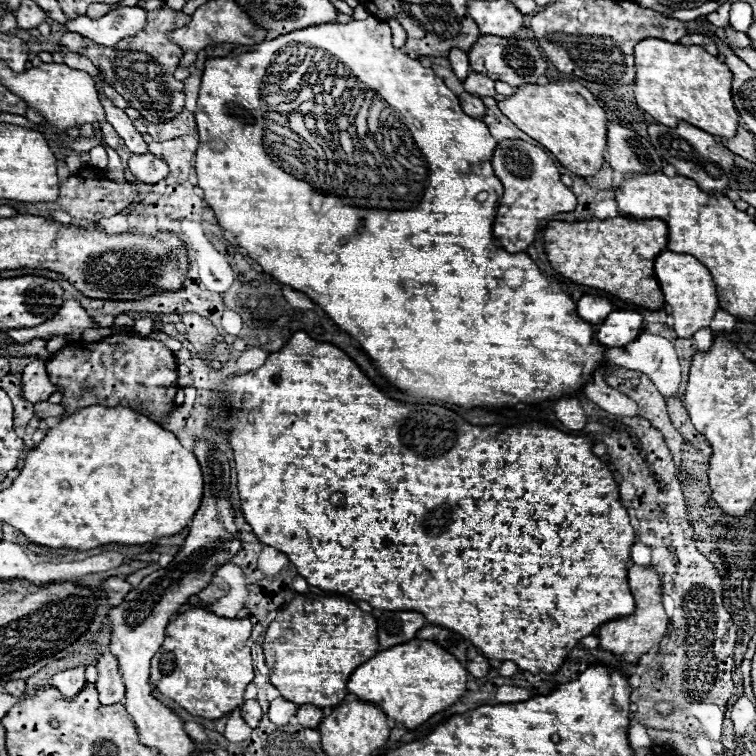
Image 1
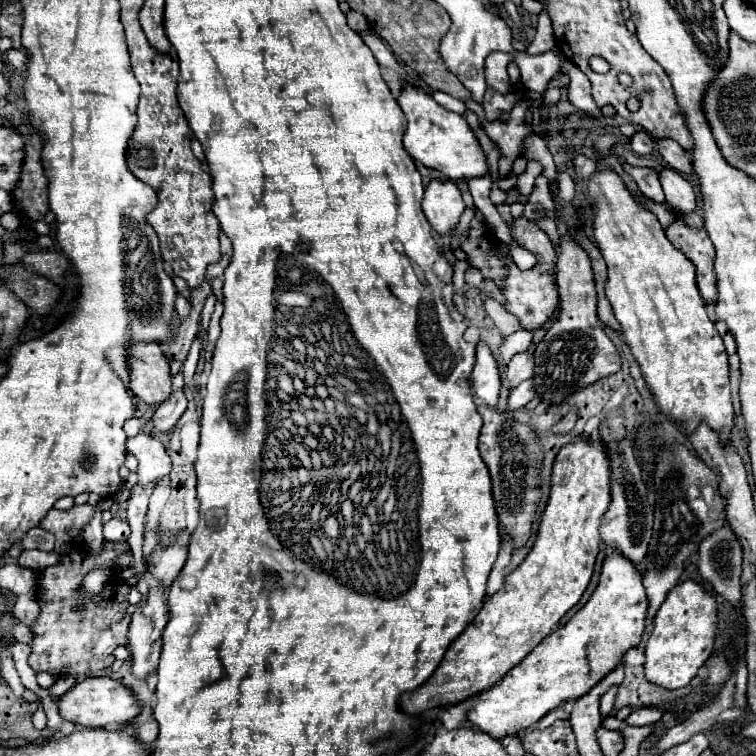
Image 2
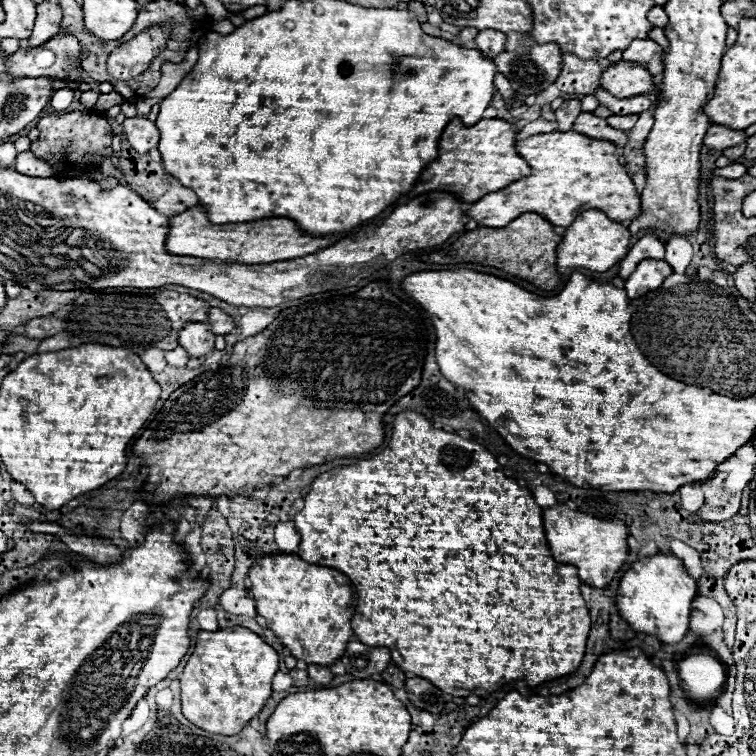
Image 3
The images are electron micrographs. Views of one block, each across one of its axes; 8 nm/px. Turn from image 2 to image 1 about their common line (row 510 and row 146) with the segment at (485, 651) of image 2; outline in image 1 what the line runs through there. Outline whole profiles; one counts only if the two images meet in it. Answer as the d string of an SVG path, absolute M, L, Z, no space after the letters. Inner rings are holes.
M580 82L560 84L526 84L510 98L498 102L500 112L510 118L522 132L550 150L558 162L576 176L588 178L602 168L606 150L606 114L598 100Z

